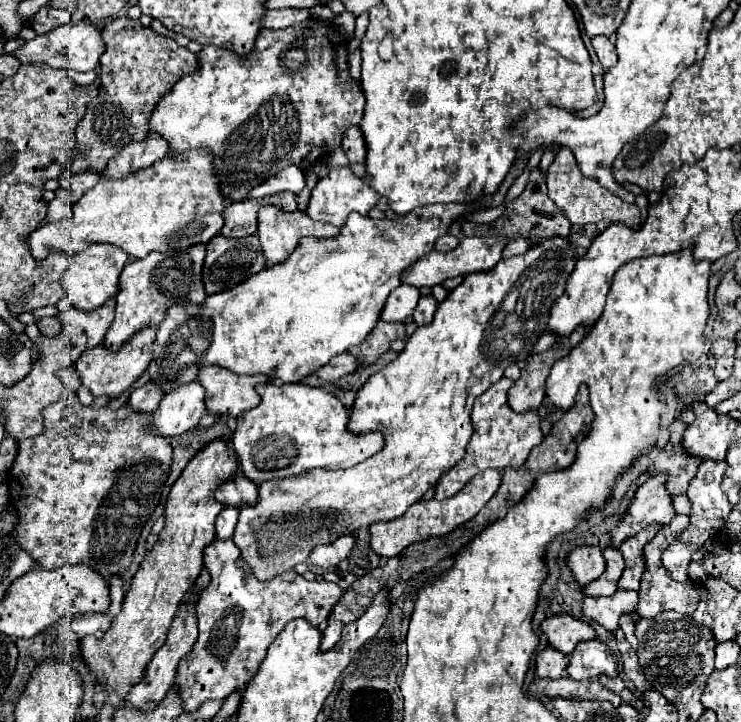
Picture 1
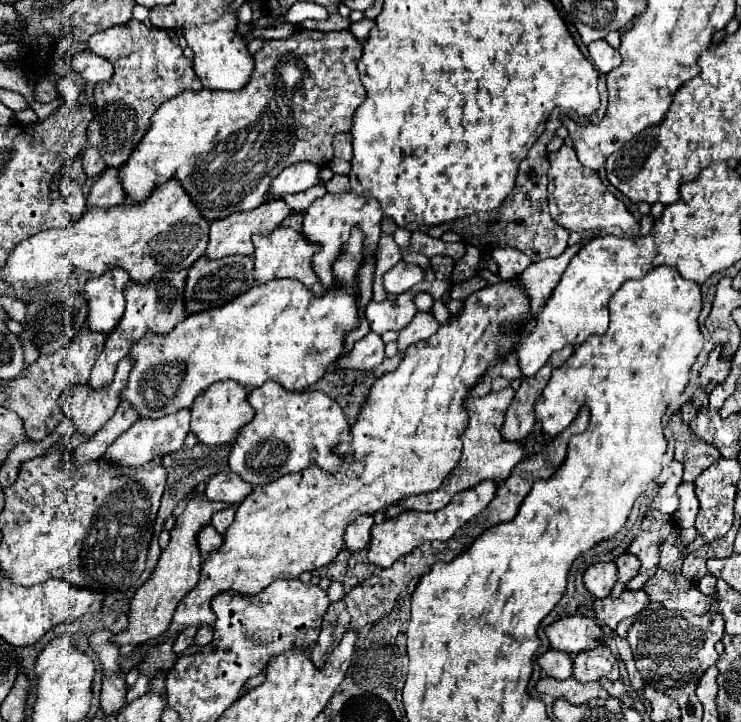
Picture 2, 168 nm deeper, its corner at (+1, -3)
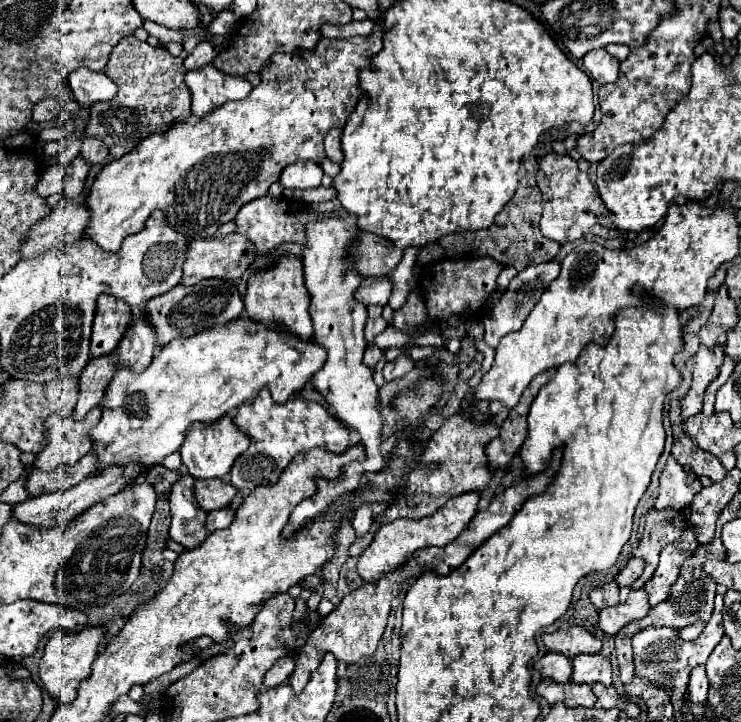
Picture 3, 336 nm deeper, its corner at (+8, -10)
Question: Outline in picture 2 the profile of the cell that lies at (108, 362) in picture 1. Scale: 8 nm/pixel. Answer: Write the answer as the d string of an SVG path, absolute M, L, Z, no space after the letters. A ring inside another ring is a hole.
M125 357L119 361L111 385L97 391L93 391L89 385L75 385L59 399L63 413L73 419L77 433L81 433L85 439L93 437L113 417L119 405L119 391L127 385L131 365L133 361Z

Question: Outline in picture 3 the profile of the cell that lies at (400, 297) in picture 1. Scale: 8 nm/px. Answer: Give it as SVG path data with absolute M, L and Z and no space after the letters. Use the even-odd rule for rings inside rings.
M382 316L376 318L376 320L368 318L366 328L364 328L364 338L366 338L368 342L372 342L372 340L374 340L378 334L382 334L386 328L388 328L388 322L386 322Z

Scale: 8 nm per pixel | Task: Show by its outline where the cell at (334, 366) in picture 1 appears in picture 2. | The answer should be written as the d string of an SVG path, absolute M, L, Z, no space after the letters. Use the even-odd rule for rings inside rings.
M377 333L365 335L361 341L355 343L353 351L337 361L339 369L373 369L385 357L385 343Z

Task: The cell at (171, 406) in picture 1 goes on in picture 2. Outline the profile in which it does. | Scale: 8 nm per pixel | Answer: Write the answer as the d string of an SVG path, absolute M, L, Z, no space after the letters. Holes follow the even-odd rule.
M181 409L161 419L139 419L131 429L127 429L105 453L105 461L121 467L143 467L153 457L163 457L167 453L175 453L183 447L183 441L189 433L189 411Z

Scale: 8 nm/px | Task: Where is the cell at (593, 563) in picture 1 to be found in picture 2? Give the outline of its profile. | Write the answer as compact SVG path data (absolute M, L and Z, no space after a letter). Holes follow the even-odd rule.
M595 563L583 575L585 587L595 597L609 597L613 585L617 583L617 567L615 563Z

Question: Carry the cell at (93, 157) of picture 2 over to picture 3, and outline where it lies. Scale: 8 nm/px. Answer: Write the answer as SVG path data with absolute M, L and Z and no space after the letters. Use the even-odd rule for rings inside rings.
M84 138L82 140L82 150L80 156L90 164L90 166L98 166L102 164L108 156L106 156L106 148L102 148L102 144L98 144L98 140L92 138Z

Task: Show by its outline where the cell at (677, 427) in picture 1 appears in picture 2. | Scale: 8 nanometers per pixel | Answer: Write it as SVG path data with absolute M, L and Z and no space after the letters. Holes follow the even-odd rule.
M679 411L673 413L669 427L671 431L675 431L675 459L685 465L685 473L683 473L685 481L697 479L697 475L705 467L713 465L721 457L721 453L717 453L713 445L701 441L697 435L689 431L689 427L681 421Z

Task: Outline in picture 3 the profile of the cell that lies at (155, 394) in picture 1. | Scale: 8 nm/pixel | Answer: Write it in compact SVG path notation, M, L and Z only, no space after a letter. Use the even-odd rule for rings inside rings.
M92 448L78 464L74 466L58 466L54 472L42 472L38 468L32 470L26 482L26 490L30 496L40 496L46 492L62 492L76 486L84 476L92 474L98 468L96 448Z

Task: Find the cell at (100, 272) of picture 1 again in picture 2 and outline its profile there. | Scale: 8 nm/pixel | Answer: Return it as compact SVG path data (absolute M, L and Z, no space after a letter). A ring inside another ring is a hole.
M111 269L105 275L91 279L83 287L83 297L89 303L89 329L99 333L111 333L121 321L125 311L123 289L129 283L129 273L123 269Z

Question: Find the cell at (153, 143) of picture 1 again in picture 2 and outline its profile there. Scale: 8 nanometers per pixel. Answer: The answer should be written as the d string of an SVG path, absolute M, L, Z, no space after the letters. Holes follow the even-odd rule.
M109 167L97 183L93 183L89 197L87 197L87 209L91 207L101 207L109 209L115 205L121 205L125 201L125 193L121 189L119 181L119 171L115 167Z

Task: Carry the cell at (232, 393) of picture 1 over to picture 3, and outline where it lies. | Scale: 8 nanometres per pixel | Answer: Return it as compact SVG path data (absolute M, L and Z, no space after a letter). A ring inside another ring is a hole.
M226 414L220 420L210 422L200 422L200 424L192 424L190 430L186 432L186 440L180 448L182 454L182 462L188 468L188 474L192 474L194 478L224 478L234 460L248 448L250 440L246 434L242 434L240 428L236 428L234 420Z

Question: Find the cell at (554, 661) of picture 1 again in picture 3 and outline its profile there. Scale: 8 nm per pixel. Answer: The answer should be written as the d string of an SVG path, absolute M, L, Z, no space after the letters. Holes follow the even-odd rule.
M544 654L534 668L542 674L542 678L552 678L558 684L566 684L570 680L572 662L562 654Z

